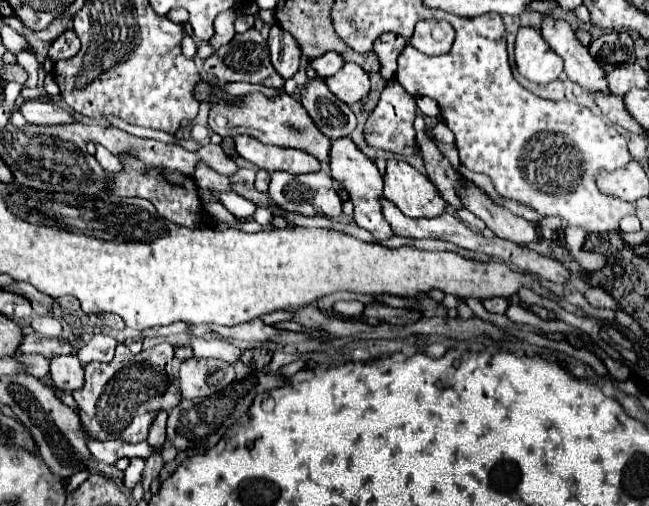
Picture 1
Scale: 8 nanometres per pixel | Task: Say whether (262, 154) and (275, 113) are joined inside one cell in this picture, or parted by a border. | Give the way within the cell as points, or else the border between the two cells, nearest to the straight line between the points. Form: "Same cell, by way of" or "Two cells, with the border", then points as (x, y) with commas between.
Two cells, with the border (234, 138), (237, 135), (245, 134), (258, 139), (265, 145), (301, 150), (310, 156), (316, 157), (324, 166)

